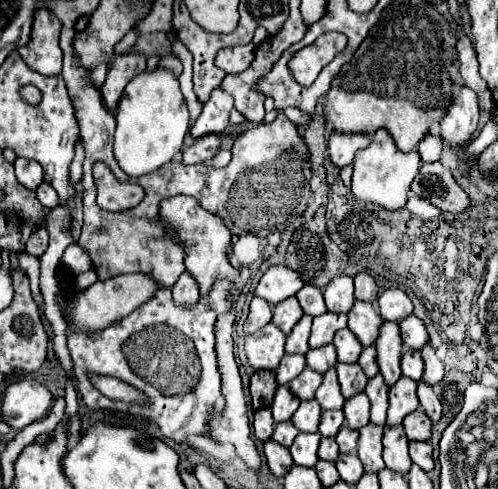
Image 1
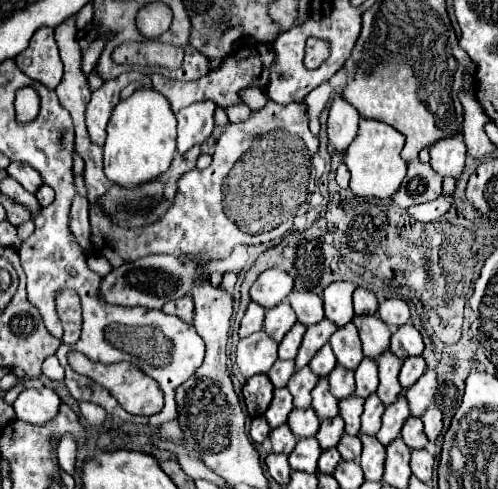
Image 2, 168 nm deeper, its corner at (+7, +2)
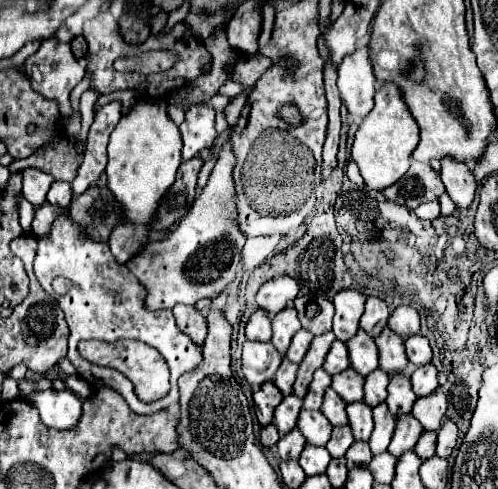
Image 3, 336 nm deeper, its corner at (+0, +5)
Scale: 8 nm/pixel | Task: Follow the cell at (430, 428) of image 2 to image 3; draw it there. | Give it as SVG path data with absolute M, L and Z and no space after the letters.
M445 421L437 433L437 455L447 459L457 443L457 425L453 421Z

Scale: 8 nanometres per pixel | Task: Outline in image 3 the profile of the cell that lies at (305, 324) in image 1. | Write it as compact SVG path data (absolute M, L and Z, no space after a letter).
M301 329L291 341L291 347L287 351L287 359L293 361L293 363L301 363L301 359L305 357L311 341L313 341L313 335L307 329Z

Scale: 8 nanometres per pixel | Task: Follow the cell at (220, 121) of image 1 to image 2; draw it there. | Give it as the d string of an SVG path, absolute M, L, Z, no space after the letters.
M196 102L176 114L178 118L178 152L184 154L194 144L202 144L214 130L214 102Z

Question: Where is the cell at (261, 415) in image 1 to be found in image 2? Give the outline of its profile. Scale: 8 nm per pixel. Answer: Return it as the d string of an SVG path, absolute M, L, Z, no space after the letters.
M256 416L256 418L252 420L252 424L250 424L250 438L260 444L260 442L264 442L264 438L268 436L268 432L270 432L270 426L268 426L266 418L264 418L264 416Z

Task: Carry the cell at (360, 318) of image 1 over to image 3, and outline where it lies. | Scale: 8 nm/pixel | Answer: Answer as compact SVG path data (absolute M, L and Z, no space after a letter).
M385 327L385 331L375 339L375 343L379 349L379 367L387 375L403 373L409 359L405 355L405 345L403 345L401 337L393 335L393 331L389 327Z

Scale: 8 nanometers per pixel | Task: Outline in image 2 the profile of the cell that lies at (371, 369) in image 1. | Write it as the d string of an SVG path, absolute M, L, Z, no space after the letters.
M364 358L356 368L356 396L366 398L378 388L378 366L372 358Z

